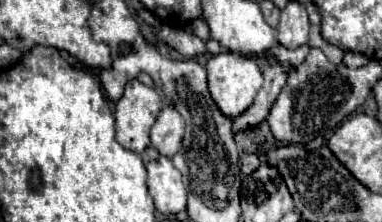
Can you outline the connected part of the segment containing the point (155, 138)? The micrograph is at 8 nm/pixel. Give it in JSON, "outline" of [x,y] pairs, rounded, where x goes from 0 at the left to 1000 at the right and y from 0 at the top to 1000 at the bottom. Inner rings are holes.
{"outline":[[[442,473],[427,482],[406,563],[395,572],[395,653],[432,707],[453,707],[474,671],[484,608],[479,527]]]}

